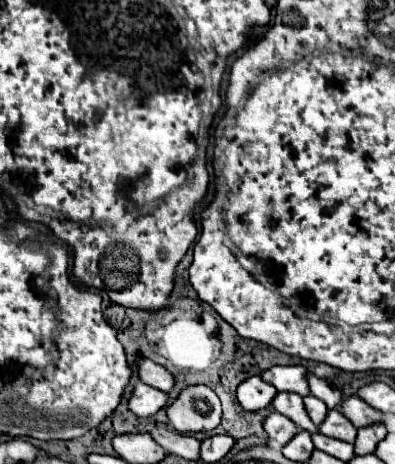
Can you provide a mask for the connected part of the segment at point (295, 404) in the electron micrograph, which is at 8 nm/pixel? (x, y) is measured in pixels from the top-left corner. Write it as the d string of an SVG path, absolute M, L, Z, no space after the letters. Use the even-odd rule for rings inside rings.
M278 393L276 399L272 401L272 409L286 415L288 419L292 419L300 429L308 431L308 433L318 433L318 425L314 425L304 409L302 399L296 393Z

